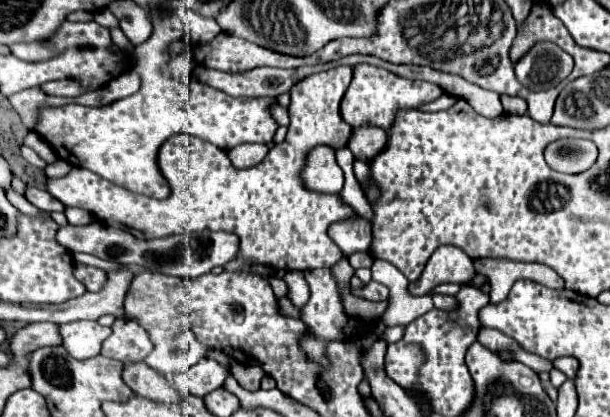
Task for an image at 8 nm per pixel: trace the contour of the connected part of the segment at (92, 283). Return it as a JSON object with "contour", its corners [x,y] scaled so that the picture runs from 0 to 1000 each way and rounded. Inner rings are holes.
{"contour":[[[131,631],[121,635],[121,664],[131,679],[138,679],[138,688],[144,698],[164,698],[170,688],[170,679],[174,679],[174,655],[167,645],[131,635]]]}

